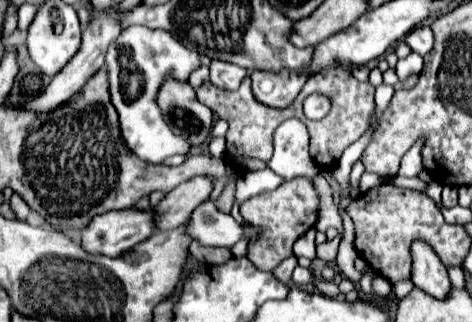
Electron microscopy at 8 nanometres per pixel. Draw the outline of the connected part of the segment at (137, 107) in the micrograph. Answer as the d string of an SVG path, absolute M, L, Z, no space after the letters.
M129 26L109 46L105 68L109 76L111 102L119 114L121 134L129 150L149 164L161 164L165 158L175 154L189 154L191 146L187 140L173 136L171 128L163 120L159 104L155 104L155 96L159 94L159 84L163 84L167 76L171 76L171 80L189 80L191 72L201 68L199 52L185 48L167 30Z

